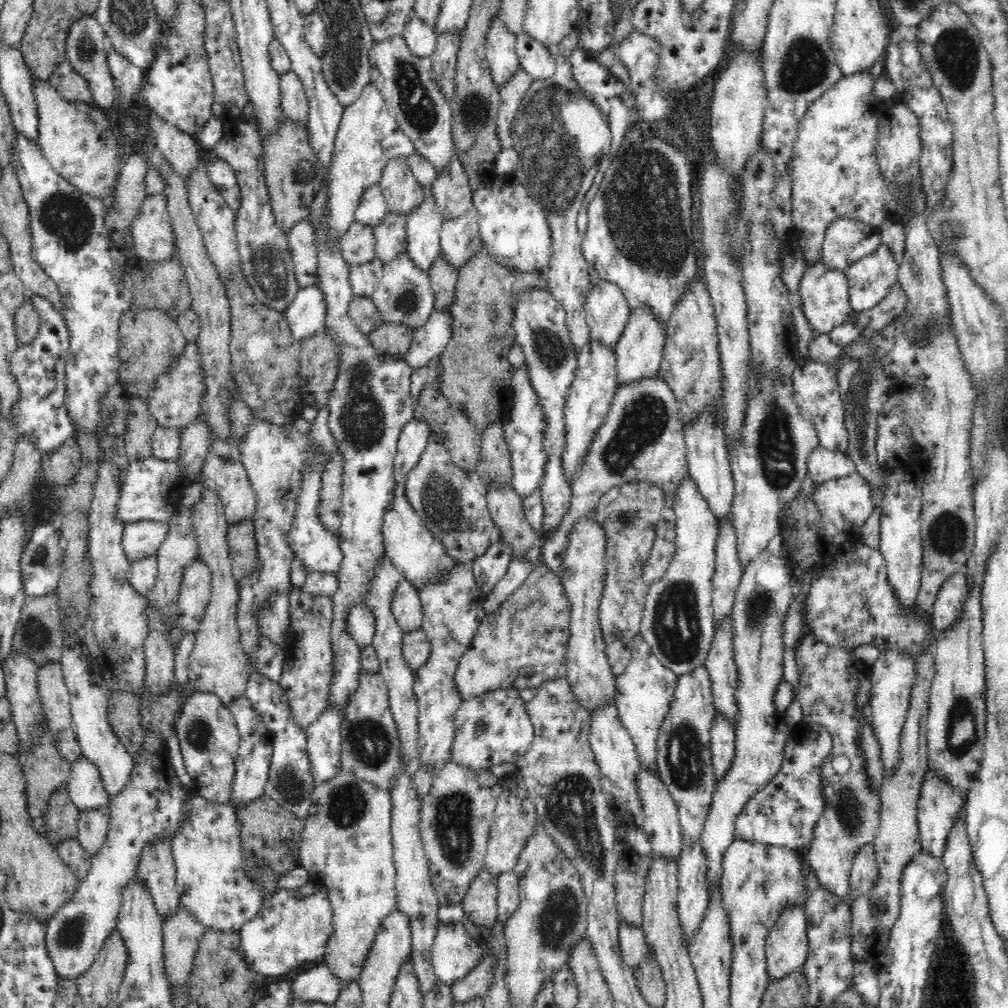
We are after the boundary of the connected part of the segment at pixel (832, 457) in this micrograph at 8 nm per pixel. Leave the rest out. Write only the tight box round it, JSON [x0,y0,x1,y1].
[807,446,857,485]

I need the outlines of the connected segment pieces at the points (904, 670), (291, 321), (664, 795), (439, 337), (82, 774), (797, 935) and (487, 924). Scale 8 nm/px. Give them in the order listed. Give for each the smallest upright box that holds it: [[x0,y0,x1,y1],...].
[[869,650,916,778],[283,285,327,342],[635,767,683,864],[404,309,452,368],[65,754,109,811],[765,906,810,983],[461,866,497,929]]

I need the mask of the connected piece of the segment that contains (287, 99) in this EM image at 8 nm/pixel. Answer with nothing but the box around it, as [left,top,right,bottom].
[279,69,309,126]

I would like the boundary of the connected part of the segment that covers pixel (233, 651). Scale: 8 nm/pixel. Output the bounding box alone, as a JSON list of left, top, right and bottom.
[189,486,253,708]

